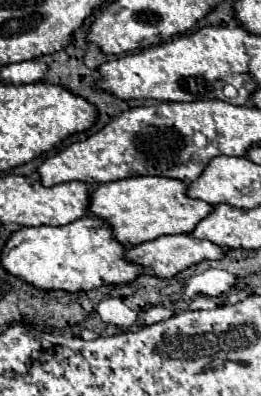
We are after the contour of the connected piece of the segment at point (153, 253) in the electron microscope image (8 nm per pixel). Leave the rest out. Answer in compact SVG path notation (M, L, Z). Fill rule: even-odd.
M162 235L154 241L146 241L146 243L140 243L140 245L134 245L134 247L128 247L126 249L126 259L128 261L134 261L134 263L140 263L142 267L146 269L152 269L152 273L156 277L174 277L176 273L188 269L190 265L196 265L204 259L222 259L224 257L224 249L214 245L212 241L202 241L202 239L196 239L192 235Z

